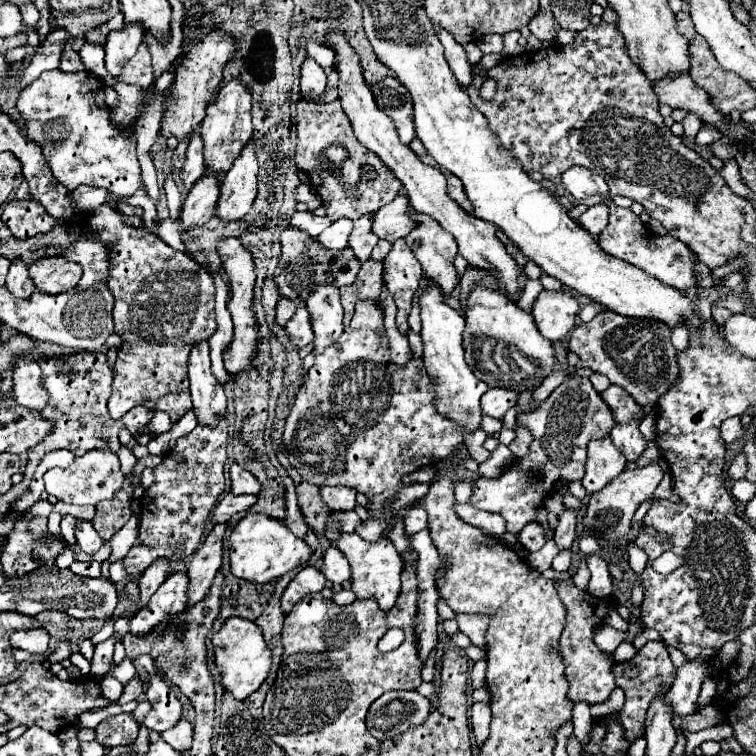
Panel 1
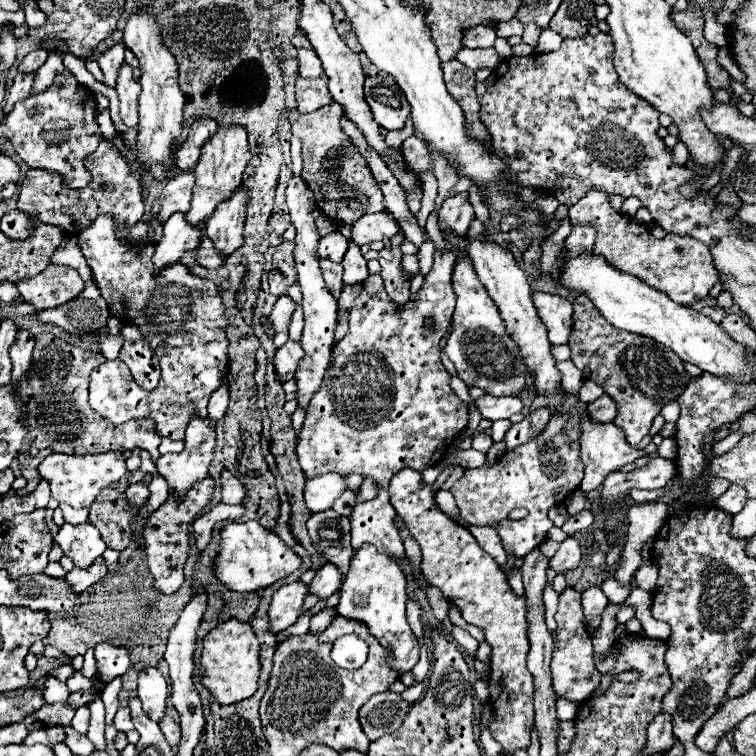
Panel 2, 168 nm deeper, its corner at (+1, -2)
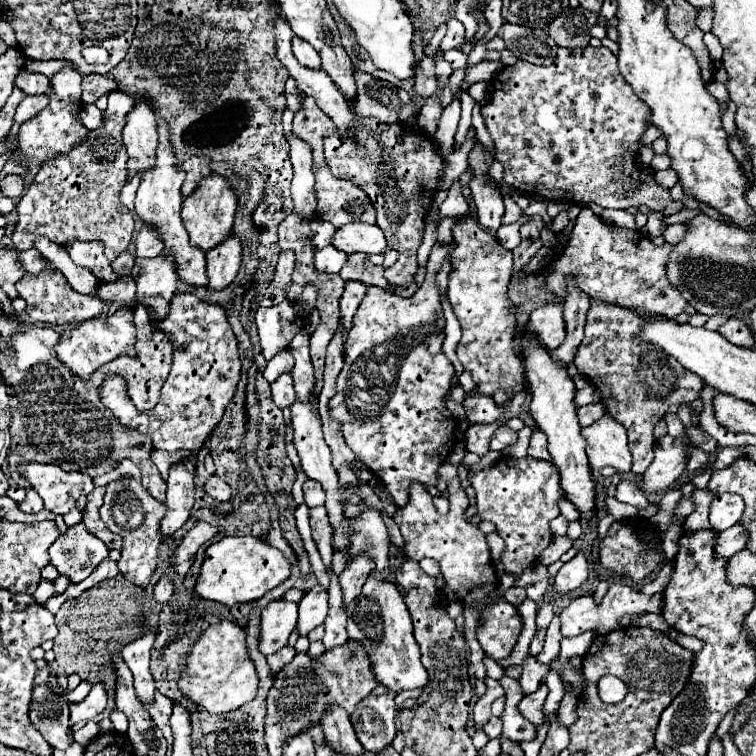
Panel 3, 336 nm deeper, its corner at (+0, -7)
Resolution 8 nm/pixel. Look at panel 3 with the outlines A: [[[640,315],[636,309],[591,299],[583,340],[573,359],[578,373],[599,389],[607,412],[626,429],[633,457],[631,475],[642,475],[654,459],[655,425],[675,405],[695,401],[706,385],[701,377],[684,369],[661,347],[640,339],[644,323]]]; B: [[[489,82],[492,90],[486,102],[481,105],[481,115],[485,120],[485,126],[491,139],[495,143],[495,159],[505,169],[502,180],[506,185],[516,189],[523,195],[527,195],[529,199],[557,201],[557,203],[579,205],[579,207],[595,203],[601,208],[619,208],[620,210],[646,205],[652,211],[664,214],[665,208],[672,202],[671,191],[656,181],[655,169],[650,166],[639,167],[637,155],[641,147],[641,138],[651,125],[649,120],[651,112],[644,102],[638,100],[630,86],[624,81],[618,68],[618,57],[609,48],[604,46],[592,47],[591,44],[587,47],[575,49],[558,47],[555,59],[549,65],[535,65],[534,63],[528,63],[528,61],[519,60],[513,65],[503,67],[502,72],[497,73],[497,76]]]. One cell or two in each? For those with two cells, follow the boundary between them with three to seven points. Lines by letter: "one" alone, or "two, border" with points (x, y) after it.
A: one
B: one

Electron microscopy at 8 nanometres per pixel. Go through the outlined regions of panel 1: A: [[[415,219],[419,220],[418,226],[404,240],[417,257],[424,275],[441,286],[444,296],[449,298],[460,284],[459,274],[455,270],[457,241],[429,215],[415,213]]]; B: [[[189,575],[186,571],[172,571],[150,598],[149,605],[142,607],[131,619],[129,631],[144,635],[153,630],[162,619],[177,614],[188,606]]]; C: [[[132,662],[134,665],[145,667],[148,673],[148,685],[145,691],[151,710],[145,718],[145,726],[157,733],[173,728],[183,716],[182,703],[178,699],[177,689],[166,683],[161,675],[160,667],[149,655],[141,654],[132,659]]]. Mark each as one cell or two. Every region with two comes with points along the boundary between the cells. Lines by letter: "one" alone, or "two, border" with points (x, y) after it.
A: one
B: one
C: one

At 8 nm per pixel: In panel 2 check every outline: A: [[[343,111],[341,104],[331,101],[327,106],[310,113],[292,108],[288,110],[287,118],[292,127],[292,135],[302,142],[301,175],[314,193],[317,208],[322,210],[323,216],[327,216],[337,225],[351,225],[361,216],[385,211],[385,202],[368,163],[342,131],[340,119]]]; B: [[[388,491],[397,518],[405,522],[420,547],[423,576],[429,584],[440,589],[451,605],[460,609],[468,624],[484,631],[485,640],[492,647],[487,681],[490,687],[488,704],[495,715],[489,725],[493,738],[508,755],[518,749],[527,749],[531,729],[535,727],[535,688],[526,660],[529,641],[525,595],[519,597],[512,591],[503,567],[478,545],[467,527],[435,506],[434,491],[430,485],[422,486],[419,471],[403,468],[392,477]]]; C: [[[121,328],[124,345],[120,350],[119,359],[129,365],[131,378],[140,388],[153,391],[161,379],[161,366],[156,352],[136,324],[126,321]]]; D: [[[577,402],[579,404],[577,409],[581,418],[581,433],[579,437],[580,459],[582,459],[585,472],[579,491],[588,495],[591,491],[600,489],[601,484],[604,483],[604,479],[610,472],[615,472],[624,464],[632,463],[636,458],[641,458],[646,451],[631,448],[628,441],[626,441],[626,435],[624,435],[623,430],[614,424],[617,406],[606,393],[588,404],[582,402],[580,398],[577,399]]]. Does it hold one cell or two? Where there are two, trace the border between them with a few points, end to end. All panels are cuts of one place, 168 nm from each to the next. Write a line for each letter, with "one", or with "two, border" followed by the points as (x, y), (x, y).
A: one
B: one
C: one
D: two, border (587, 404), (586, 410), (592, 419), (600, 422), (611, 421), (613, 423)

